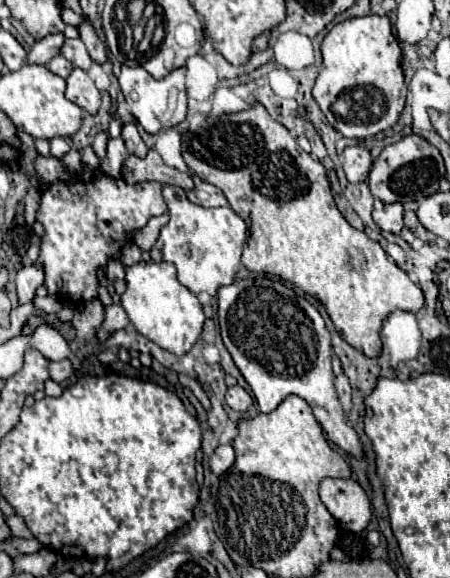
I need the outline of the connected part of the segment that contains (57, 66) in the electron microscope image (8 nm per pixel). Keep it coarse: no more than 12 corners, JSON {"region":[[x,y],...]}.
{"region":[[63,55],[47,63],[47,69],[59,77],[67,77],[73,65]]}

